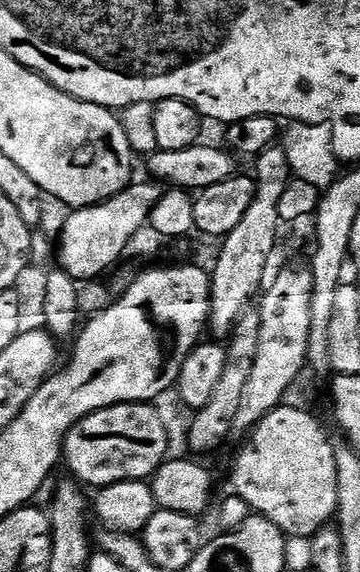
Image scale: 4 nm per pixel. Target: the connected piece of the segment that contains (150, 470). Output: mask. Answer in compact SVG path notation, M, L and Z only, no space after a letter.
M135 402L132 404L117 404L99 412L86 416L66 436L64 445L64 464L70 467L69 475L83 485L91 484L94 490L107 488L110 484L125 480L146 480L153 477L154 472L167 459L170 448L170 436L166 433L166 424L160 413L150 402Z

